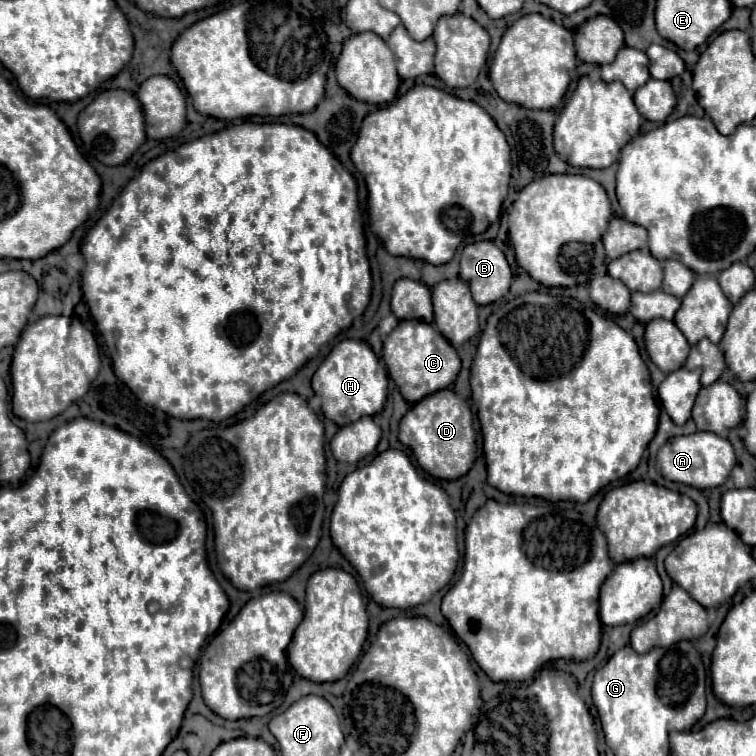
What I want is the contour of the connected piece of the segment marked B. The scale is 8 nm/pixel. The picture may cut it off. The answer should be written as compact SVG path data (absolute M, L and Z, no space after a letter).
M482 240L464 246L460 278L468 282L474 302L486 306L508 294L513 274L502 250L494 242Z

